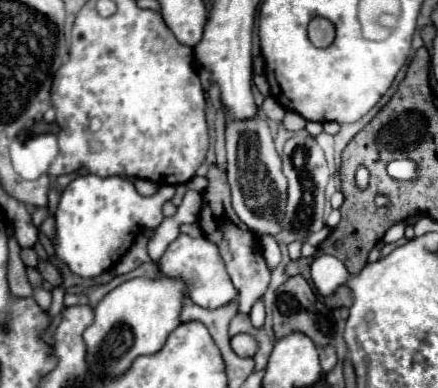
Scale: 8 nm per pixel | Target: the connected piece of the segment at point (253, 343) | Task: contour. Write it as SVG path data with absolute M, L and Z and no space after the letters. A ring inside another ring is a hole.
M237 334L231 338L231 348L241 358L253 358L259 350L259 344L251 334Z

